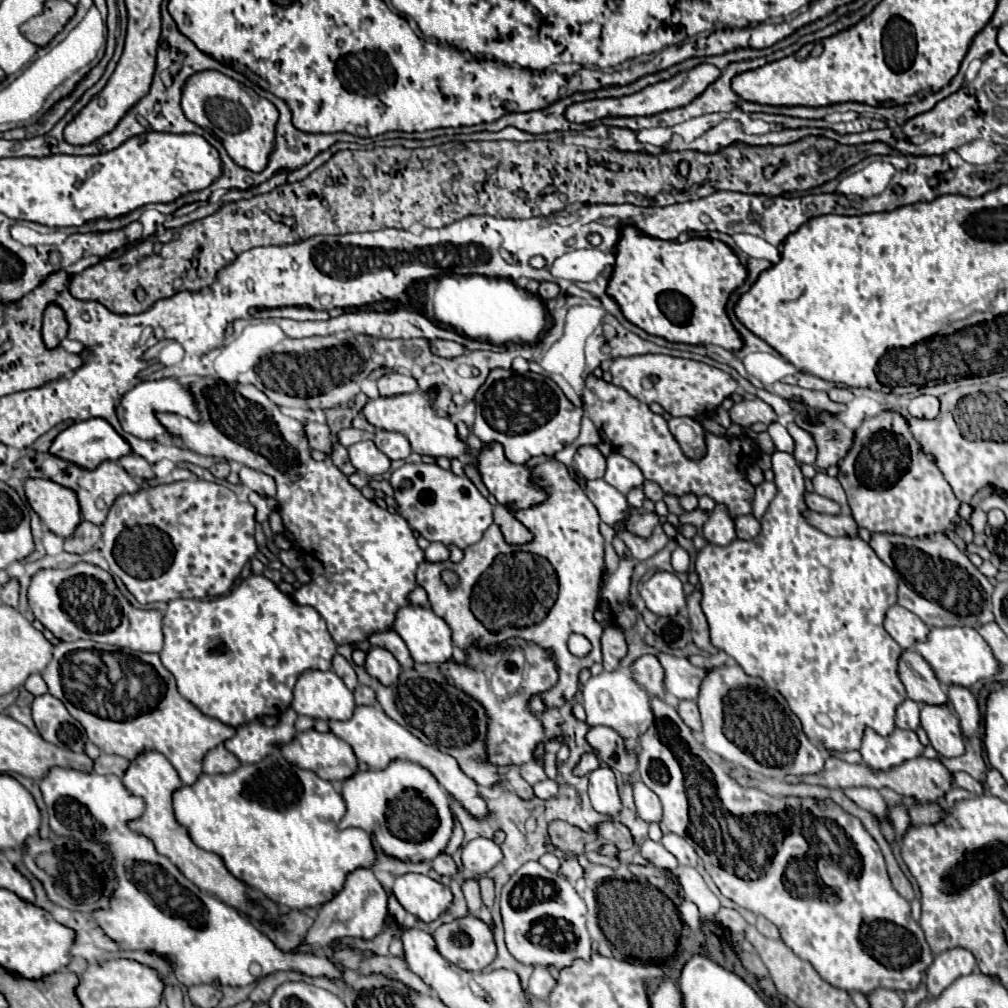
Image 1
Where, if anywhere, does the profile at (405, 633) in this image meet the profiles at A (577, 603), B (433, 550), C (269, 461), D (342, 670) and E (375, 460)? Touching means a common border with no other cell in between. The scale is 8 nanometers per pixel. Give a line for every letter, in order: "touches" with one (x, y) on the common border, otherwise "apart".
A: touches (445, 623)
B: apart
C: touches (396, 615)
D: apart
E: apart

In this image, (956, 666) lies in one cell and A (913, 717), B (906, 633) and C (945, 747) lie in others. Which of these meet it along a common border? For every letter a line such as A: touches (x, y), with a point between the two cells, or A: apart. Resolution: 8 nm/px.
A: apart
B: touches (922, 641)
C: apart

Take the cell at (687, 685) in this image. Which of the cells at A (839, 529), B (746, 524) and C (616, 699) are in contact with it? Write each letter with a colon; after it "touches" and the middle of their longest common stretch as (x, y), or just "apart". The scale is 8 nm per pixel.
A: apart
B: apart
C: apart

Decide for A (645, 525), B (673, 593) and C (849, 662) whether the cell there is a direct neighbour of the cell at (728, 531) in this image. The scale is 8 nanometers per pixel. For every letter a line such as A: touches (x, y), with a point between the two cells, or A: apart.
A: apart
B: apart
C: touches (721, 545)

